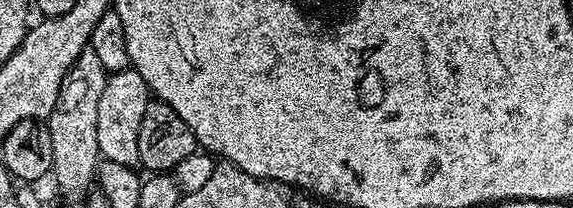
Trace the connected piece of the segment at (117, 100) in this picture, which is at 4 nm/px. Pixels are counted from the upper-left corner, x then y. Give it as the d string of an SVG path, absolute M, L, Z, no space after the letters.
M133 68L113 71L107 77L104 92L100 96L100 108L96 115L96 144L99 155L105 161L132 167L139 165L140 140L138 133L140 132L140 120L144 120L144 108L148 108L151 100L152 95L150 89L144 84L144 76L140 76L140 72L136 72Z

